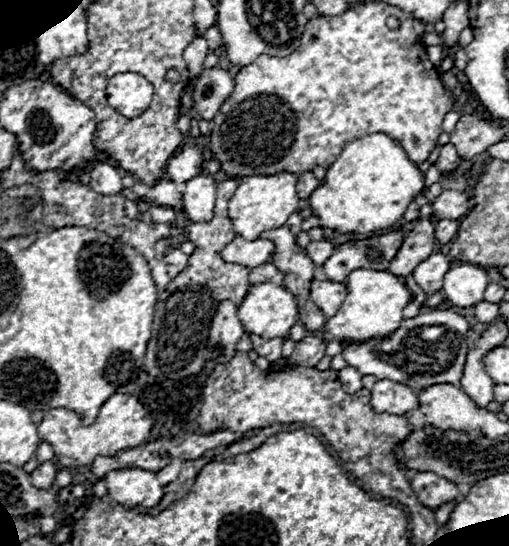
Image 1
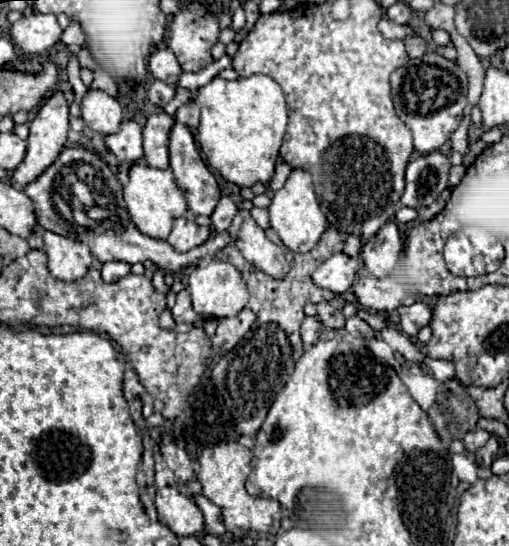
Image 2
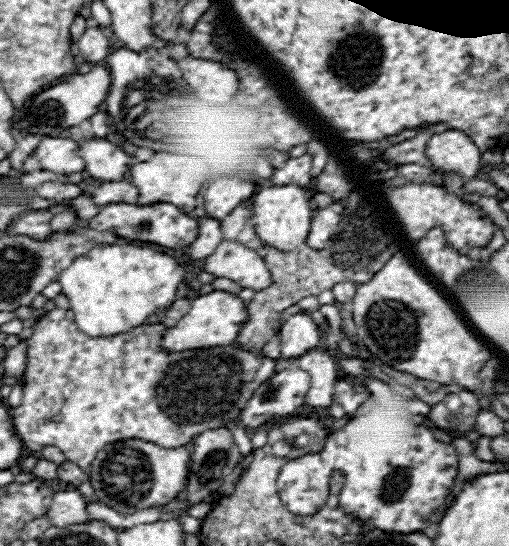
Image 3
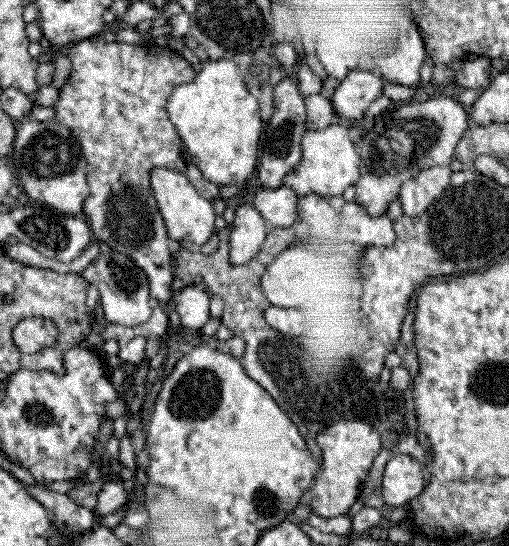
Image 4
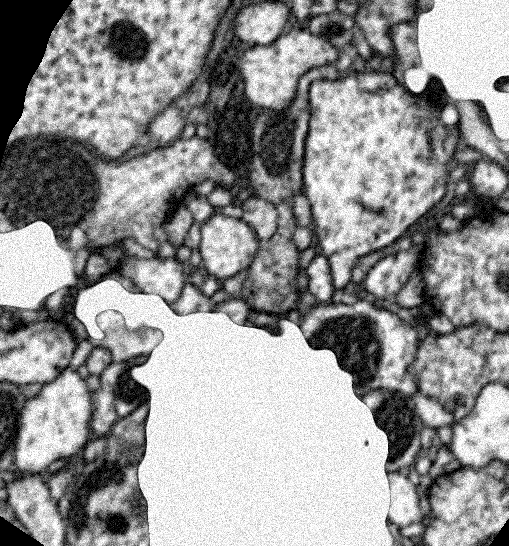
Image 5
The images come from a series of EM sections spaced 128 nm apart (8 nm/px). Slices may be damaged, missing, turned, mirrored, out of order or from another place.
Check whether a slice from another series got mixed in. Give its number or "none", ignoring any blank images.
none

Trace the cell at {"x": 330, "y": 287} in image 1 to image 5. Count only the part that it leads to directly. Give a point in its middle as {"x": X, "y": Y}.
{"x": 161, "y": 280}

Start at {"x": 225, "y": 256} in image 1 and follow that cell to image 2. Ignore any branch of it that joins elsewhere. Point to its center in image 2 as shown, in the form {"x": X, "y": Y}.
{"x": 250, "y": 239}

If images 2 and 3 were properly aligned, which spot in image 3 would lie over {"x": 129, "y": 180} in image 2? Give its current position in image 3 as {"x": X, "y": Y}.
{"x": 150, "y": 163}

